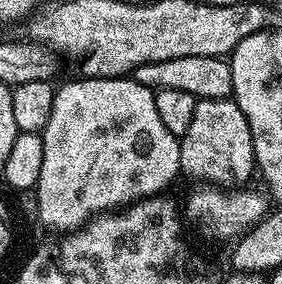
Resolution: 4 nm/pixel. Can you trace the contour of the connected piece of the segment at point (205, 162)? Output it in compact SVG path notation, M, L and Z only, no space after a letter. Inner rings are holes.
M196 99L193 110L193 123L179 142L179 166L182 175L195 180L208 180L211 186L223 190L235 190L247 186L251 175L256 175L255 151L251 141L249 122L245 114L235 105L234 99ZM241 184L241 185L238 185Z

